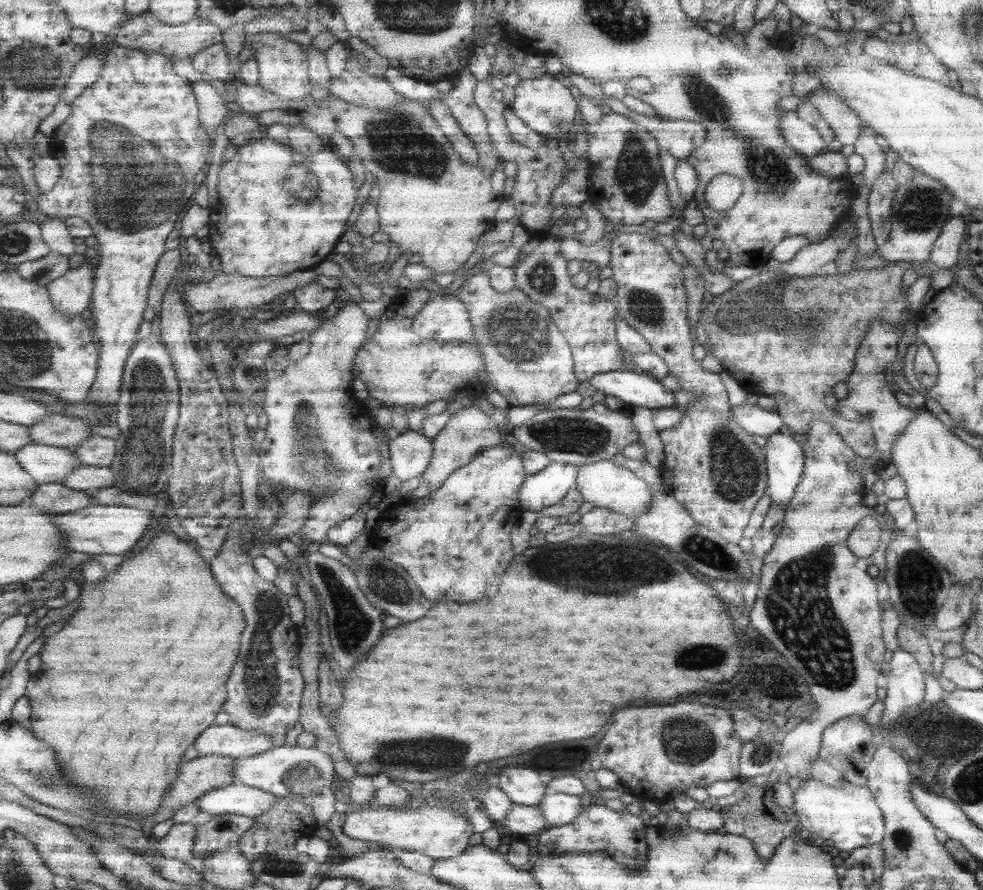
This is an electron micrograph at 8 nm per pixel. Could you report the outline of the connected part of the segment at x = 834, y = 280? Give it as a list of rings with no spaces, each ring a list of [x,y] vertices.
[[[889,263],[888,265],[869,270],[854,268],[847,274],[836,273],[835,275],[814,276],[807,278],[785,276],[781,273],[776,273],[775,271],[761,270],[757,274],[742,280],[740,284],[733,283],[731,288],[724,293],[713,296],[710,302],[703,305],[703,309],[700,311],[698,316],[698,322],[701,324],[701,328],[703,328],[705,338],[707,338],[709,352],[711,352],[710,355],[719,360],[723,370],[728,372],[727,374],[729,374],[737,382],[737,385],[739,385],[739,387],[741,387],[751,399],[760,394],[773,398],[775,404],[777,405],[776,411],[781,417],[783,430],[789,432],[790,434],[806,434],[809,428],[809,423],[812,420],[819,419],[822,420],[822,422],[826,422],[826,424],[828,424],[828,426],[830,426],[830,428],[832,428],[832,430],[840,436],[840,439],[857,456],[869,456],[872,454],[874,449],[874,438],[871,427],[868,425],[868,420],[850,421],[845,420],[842,416],[839,416],[836,411],[836,404],[838,400],[833,395],[832,388],[835,384],[837,384],[837,382],[844,382],[847,376],[852,372],[856,348],[858,347],[864,332],[868,329],[869,323],[873,319],[881,319],[882,321],[887,321],[891,324],[897,324],[904,319],[907,307],[905,307],[905,303],[903,303],[903,299],[901,299],[900,294],[905,290],[905,288],[901,287],[900,281],[901,275],[905,272],[905,270],[905,263]]]

